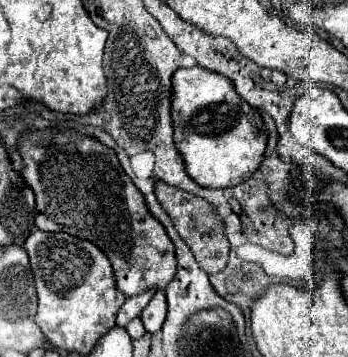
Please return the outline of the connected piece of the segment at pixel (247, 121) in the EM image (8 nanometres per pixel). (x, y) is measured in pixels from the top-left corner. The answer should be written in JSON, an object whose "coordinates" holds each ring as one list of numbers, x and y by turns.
{"coordinates":[[181,67,173,75,173,129,185,169,201,187,227,189,253,177,263,161,267,129,257,109,241,99,231,79,201,67]]}

